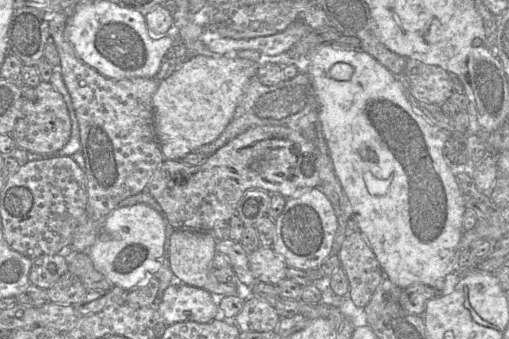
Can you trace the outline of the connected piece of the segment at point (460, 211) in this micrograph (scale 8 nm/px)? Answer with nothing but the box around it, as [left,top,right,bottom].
[306,45,466,291]

